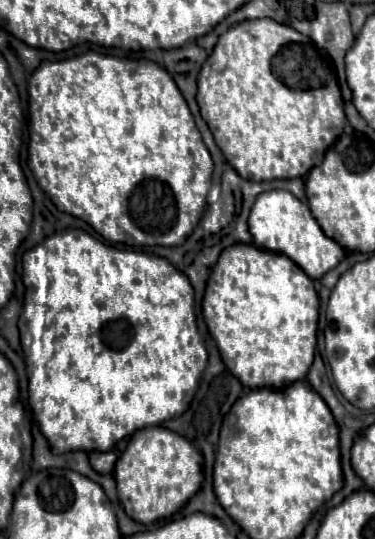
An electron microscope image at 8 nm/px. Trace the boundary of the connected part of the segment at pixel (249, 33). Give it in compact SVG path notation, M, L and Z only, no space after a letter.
M271 18L239 22L219 36L197 76L197 86L201 116L241 178L263 182L305 176L321 162L327 148L346 134L333 62L321 56L309 36Z

